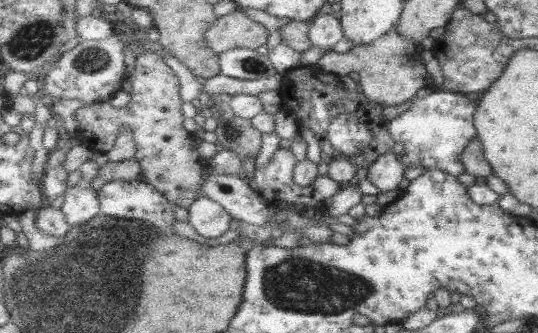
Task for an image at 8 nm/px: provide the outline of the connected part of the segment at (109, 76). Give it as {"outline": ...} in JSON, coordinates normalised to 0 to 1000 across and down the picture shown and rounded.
{"outline":[[[217,102],[204,117],[190,120],[151,120],[139,144],[112,168],[99,195],[82,219],[84,255],[71,282],[76,303],[95,318],[112,297],[147,297],[162,312],[177,312],[190,303],[212,297],[219,279],[219,261],[238,237],[238,195],[234,195],[234,132]]]}

